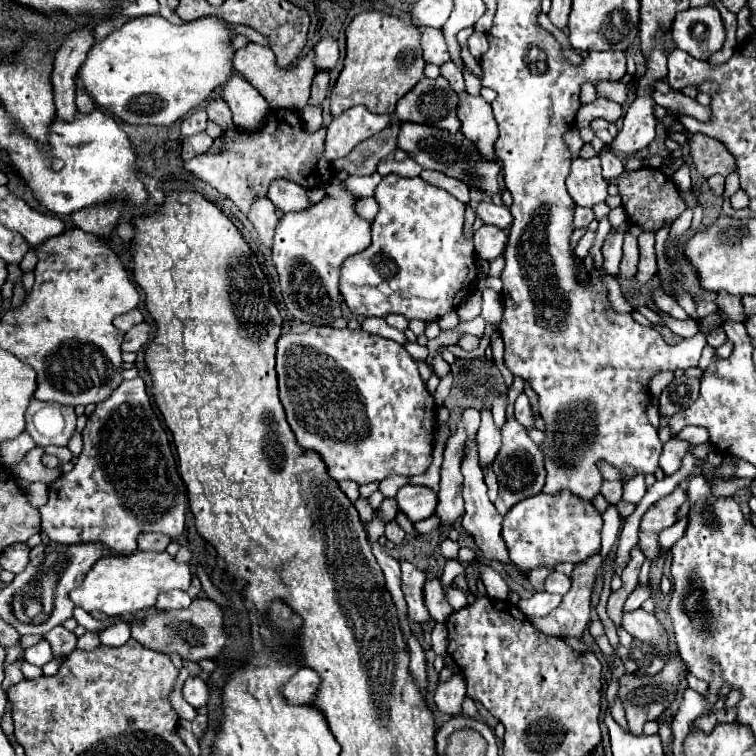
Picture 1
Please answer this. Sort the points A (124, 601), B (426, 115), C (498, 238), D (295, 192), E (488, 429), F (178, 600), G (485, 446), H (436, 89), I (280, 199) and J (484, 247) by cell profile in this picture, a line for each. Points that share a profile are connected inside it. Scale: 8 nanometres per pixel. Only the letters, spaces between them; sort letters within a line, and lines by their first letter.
A
B H
C J
D I
E G
F

